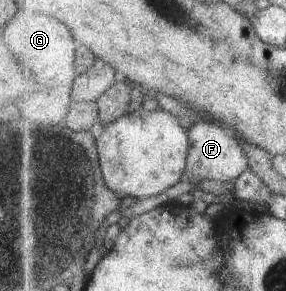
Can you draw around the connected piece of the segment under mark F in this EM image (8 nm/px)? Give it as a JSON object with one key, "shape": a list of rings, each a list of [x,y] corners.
{"shape":[[[202,119],[189,129],[188,134],[190,135],[190,150],[185,172],[186,179],[197,181],[217,179],[232,184],[249,169],[250,159],[245,143],[241,143],[237,137],[219,124]]]}

